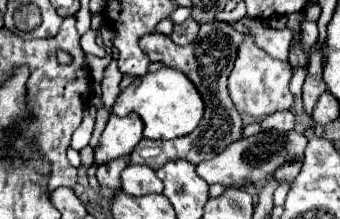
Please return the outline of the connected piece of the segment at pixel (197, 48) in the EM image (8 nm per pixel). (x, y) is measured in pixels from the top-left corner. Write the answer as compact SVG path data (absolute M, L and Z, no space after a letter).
M218 21L202 25L198 39L194 39L194 43L190 43L186 47L176 45L170 37L166 37L162 33L150 33L150 35L144 35L144 39L140 39L140 47L142 47L142 51L146 51L146 55L150 57L152 63L162 63L166 67L174 67L190 77L190 81L198 87L198 93L202 95L202 101L206 103L206 107L204 107L202 123L190 135L184 135L182 139L172 139L172 141L142 139L130 155L132 163L148 165L154 171L158 171L158 167L162 167L162 163L168 163L174 159L186 159L186 161L198 165L198 163L210 159L212 155L222 153L226 149L226 145L242 139L242 127L244 127L242 117L236 111L236 107L228 95L228 87L226 87L240 41L242 41L242 35L238 35L238 31L234 31L228 23L218 23Z

